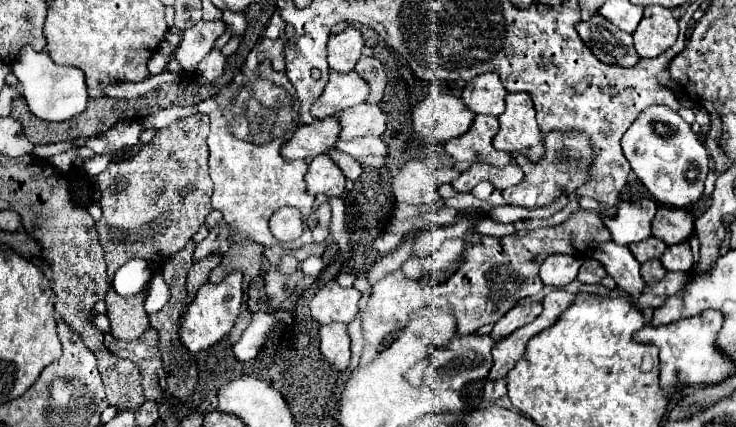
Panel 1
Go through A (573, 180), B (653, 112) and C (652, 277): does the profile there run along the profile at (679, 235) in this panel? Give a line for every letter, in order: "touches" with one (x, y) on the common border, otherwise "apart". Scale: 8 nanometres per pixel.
A: apart
B: touches (673, 206)
C: apart

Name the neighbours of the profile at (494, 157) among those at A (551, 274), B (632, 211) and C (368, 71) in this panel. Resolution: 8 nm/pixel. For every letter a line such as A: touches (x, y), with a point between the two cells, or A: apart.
A: apart
B: apart
C: apart

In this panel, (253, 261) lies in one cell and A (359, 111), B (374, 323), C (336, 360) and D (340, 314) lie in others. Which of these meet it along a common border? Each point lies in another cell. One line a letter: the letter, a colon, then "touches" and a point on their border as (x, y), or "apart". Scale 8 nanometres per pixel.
A: apart
B: apart
C: apart
D: apart

